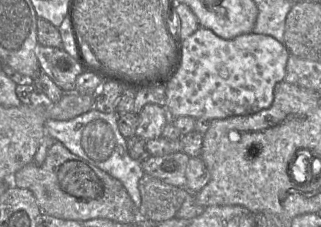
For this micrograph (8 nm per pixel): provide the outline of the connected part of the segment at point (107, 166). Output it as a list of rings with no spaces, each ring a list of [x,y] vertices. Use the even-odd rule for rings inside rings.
[[[94,108],[71,120],[47,120],[45,128],[48,135],[61,142],[71,153],[118,179],[139,210],[141,204],[139,181],[144,171],[141,162],[134,160],[128,153],[127,139],[120,133],[118,118],[119,114],[116,111],[103,113]]]

